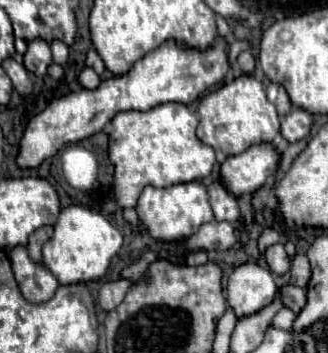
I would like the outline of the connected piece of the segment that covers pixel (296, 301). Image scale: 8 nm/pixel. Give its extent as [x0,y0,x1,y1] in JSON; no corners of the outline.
[280,283,306,313]

